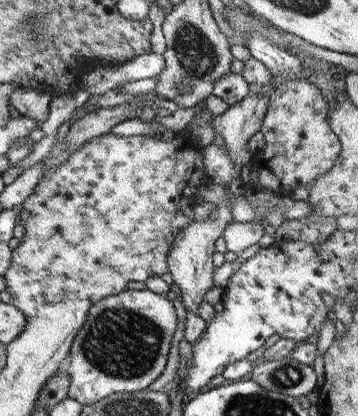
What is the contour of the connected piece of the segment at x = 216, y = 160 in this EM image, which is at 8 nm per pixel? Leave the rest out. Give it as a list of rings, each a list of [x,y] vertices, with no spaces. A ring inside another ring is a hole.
[[[209,144],[201,149],[204,169],[208,177],[211,177],[212,183],[217,185],[227,185],[227,182],[233,178],[240,177],[239,171],[234,169],[228,157],[226,145],[217,147],[215,144]]]

